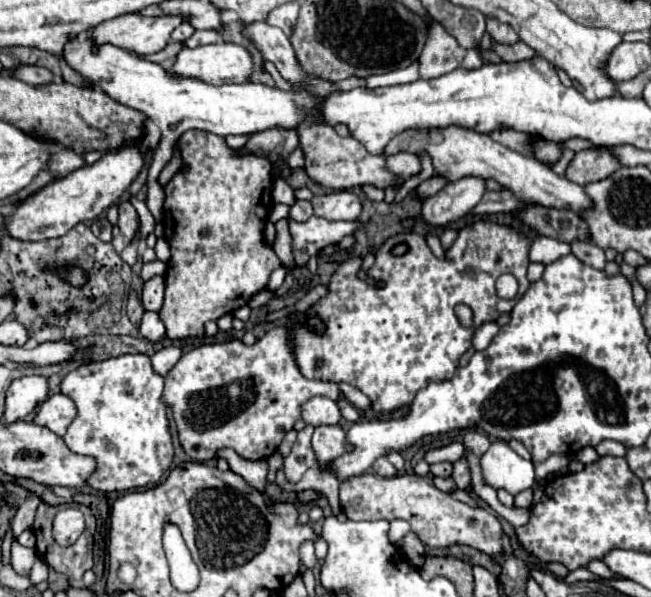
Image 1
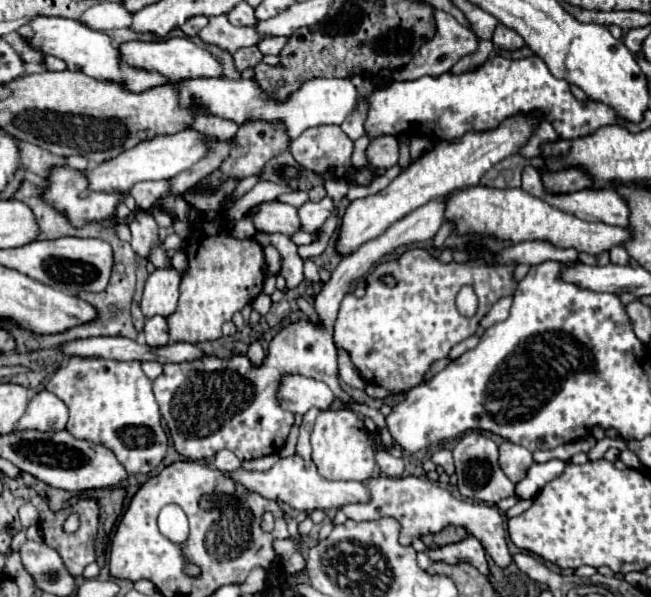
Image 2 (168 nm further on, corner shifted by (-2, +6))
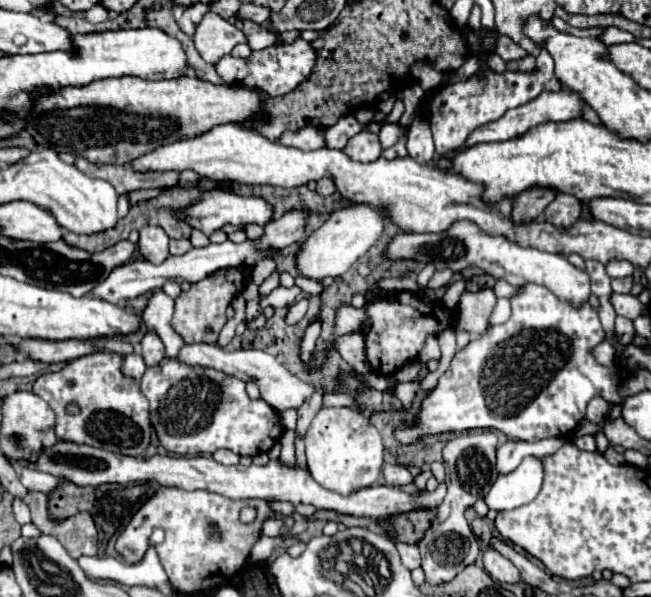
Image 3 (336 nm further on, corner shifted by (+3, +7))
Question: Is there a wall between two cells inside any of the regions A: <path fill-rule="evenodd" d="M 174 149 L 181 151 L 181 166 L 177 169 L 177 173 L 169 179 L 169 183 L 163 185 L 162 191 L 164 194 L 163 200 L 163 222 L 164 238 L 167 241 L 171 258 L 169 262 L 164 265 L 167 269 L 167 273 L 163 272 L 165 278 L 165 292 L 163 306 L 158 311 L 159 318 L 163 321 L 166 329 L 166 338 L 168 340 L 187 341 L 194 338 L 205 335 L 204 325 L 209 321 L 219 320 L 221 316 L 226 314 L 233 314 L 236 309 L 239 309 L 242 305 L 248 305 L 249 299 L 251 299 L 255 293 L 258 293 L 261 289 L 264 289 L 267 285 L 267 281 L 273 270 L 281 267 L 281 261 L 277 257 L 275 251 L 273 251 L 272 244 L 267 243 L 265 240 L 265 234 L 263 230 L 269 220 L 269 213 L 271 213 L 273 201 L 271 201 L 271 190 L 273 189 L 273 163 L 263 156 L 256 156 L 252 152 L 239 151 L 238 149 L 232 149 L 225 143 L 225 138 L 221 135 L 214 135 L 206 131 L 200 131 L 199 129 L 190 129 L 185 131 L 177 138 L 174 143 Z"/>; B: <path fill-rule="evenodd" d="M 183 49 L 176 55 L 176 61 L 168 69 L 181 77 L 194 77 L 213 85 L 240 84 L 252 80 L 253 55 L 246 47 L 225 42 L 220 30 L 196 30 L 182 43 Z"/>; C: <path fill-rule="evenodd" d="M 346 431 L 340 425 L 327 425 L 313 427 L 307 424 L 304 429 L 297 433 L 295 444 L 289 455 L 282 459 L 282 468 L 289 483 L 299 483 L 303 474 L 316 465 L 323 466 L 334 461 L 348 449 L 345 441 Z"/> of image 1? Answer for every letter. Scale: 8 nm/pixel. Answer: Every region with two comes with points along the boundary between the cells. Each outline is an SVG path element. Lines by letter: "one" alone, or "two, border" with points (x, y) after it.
A: one
B: two, border (222, 39), (214, 43), (200, 44), (193, 48), (183, 46)
C: two, border (314, 427), (311, 436), (311, 446), (318, 464)

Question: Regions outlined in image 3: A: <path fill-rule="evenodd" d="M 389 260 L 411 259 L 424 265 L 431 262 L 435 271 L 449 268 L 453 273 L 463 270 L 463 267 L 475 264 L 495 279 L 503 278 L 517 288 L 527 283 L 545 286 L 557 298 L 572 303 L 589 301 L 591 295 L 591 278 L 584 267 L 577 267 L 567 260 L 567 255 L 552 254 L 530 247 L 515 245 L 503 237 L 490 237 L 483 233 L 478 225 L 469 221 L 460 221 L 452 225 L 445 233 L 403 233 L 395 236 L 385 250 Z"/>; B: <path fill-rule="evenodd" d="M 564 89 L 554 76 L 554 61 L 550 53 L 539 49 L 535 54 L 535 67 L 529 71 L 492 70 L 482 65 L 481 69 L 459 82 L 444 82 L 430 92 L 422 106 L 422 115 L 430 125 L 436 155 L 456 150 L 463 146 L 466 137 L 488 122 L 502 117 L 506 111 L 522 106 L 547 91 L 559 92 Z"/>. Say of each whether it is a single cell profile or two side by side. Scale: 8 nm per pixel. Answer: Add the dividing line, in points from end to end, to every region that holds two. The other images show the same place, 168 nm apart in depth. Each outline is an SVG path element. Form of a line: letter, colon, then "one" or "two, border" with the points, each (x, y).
A: one
B: one

